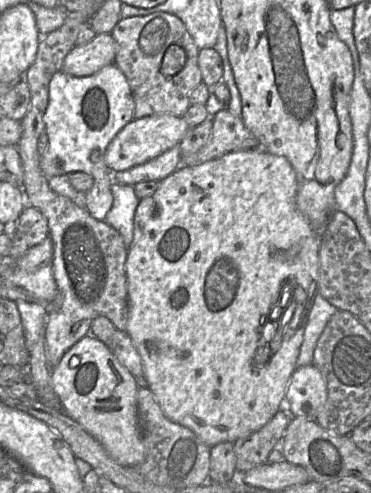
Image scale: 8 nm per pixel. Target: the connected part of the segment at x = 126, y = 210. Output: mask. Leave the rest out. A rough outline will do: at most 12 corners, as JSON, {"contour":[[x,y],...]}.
{"contour":[[112,184],[104,221],[129,247],[140,199],[132,185]]}

